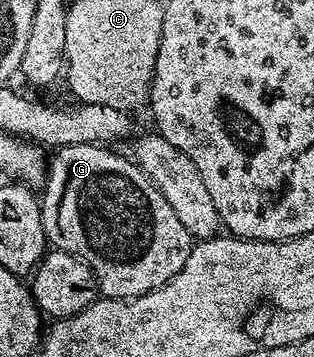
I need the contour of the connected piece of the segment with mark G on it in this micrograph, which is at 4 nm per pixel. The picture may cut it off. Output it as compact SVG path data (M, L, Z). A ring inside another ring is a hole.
M103 144L62 145L51 154L46 165L46 180L42 186L40 202L40 222L44 228L47 244L53 249L61 249L75 257L83 257L94 271L96 288L105 298L117 301L131 301L158 287L162 287L186 263L194 239L182 227L174 207L166 203L162 191L136 162L127 156L119 157L111 153L111 148Z

